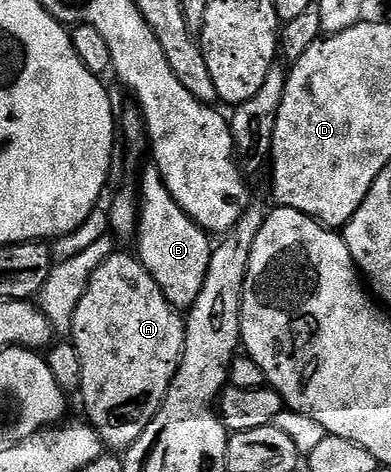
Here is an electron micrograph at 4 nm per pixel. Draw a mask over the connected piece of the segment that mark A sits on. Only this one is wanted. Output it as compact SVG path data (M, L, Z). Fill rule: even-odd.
M115 251L92 275L84 297L76 307L70 333L72 343L80 355L80 398L86 404L85 420L100 435L107 450L131 449L136 439L144 435L148 423L152 423L160 411L178 365L182 362L182 352L186 346L186 322L183 314L171 307L156 279L148 275L133 252Z

